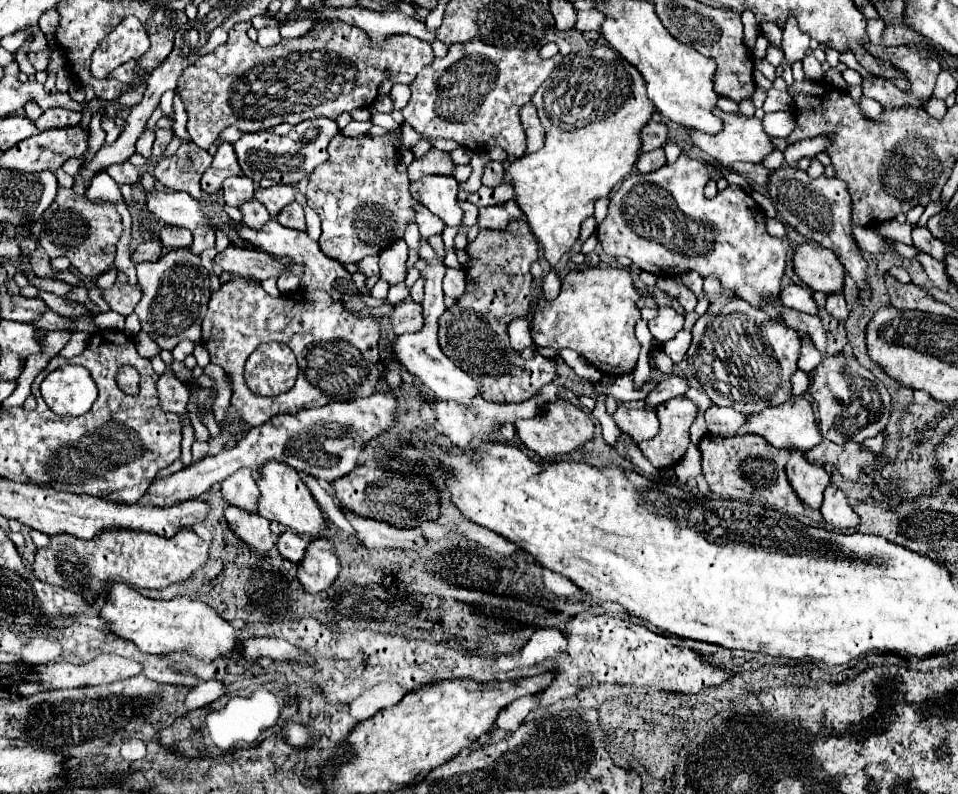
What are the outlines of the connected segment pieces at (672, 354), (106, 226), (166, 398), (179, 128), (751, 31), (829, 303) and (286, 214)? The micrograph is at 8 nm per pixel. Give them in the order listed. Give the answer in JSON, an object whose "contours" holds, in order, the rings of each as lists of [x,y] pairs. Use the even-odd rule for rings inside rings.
{"contours":[[[[682,329],[674,339],[664,343],[664,353],[678,365],[684,359],[684,355],[686,355],[686,351],[690,347],[690,341],[692,341],[692,333]]],[[[60,189],[58,197],[42,215],[40,247],[54,259],[66,255],[86,279],[98,279],[102,273],[114,267],[116,245],[124,231],[120,213],[110,203],[94,203],[84,195],[76,195],[72,189]]],[[[162,351],[160,353],[162,361],[166,363],[166,373],[158,379],[158,399],[160,399],[160,407],[162,411],[170,411],[170,413],[178,413],[178,415],[186,415],[186,403],[190,397],[190,389],[176,377],[176,373],[172,371],[172,351]]],[[[175,94],[174,96],[173,107],[174,127],[172,127],[172,131],[174,131],[176,137],[180,137],[180,139],[188,139],[188,131],[186,131],[186,117],[188,117],[188,115],[186,115],[186,109],[178,94]]],[[[744,11],[742,13],[742,25],[744,25],[744,41],[750,49],[754,49],[754,43],[760,35],[760,27],[758,27],[758,21],[754,17],[752,11]]],[[[834,293],[834,295],[828,295],[828,297],[826,297],[826,311],[828,311],[834,319],[838,319],[838,321],[842,321],[842,323],[844,323],[844,321],[848,319],[848,315],[850,315],[848,305],[846,305],[842,293]]],[[[294,203],[288,205],[286,209],[282,209],[282,213],[276,217],[278,223],[282,223],[288,229],[296,229],[296,231],[306,231],[306,219],[304,219],[304,209],[302,205]]]]}

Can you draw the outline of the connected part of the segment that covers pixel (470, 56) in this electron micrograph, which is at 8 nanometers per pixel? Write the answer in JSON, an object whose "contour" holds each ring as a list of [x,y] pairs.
{"contour":[[[470,41],[470,45],[450,45],[444,59],[434,59],[434,63],[422,69],[422,73],[418,73],[418,77],[410,83],[412,97],[402,109],[404,123],[414,127],[422,137],[454,139],[468,149],[502,147],[508,155],[522,157],[526,151],[526,133],[518,115],[520,107],[532,99],[560,61],[560,55],[546,61],[538,57],[536,49],[500,49],[482,41]]]}

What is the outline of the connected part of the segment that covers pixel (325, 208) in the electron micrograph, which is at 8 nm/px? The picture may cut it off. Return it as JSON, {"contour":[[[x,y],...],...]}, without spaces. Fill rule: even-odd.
{"contour":[[[402,127],[398,131],[388,131],[386,135],[360,135],[360,137],[344,137],[336,135],[330,141],[330,161],[318,165],[310,173],[308,181],[308,207],[312,207],[320,219],[322,219],[322,235],[320,235],[320,249],[328,257],[334,257],[342,263],[358,263],[360,259],[368,255],[378,255],[382,249],[392,245],[394,241],[404,237],[404,231],[410,223],[416,221],[416,209],[418,201],[410,195],[410,179],[408,173],[400,173],[400,145],[398,135],[402,133]]]}

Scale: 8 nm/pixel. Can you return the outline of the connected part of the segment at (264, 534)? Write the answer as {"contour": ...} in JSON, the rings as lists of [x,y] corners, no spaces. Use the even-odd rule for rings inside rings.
{"contour":[[[228,507],[224,511],[224,517],[234,531],[238,539],[242,539],[250,549],[258,553],[268,553],[274,547],[272,531],[268,527],[268,521],[256,513],[246,513],[238,507]]]}

